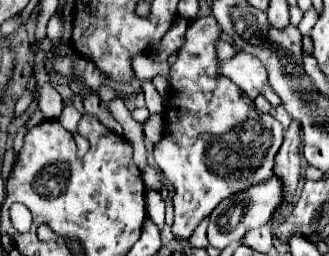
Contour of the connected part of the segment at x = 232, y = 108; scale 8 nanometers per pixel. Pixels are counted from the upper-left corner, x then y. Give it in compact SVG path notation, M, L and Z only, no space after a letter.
M202 16L190 22L186 32L186 42L178 50L176 62L170 68L170 92L164 102L164 122L166 130L158 144L154 144L154 160L160 172L174 186L174 226L176 238L188 240L194 228L210 216L210 212L228 196L250 188L252 184L264 184L274 172L274 158L284 142L284 128L270 114L256 110L254 100L244 96L232 80L218 74L214 40L220 36L220 26L214 16Z

